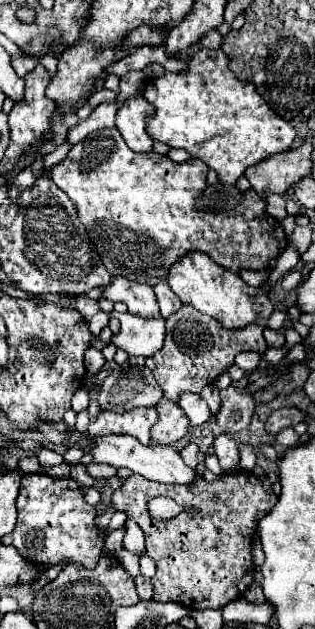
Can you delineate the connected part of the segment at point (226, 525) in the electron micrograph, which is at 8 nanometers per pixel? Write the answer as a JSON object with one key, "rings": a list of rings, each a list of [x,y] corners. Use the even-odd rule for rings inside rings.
{"rings":[[[133,474],[127,478],[115,492],[111,506],[113,510],[121,510],[127,514],[127,518],[133,518],[143,534],[145,534],[145,548],[147,556],[155,562],[157,574],[153,576],[153,590],[155,600],[159,598],[241,598],[247,590],[247,586],[253,582],[253,558],[251,558],[251,546],[253,546],[253,534],[255,534],[255,516],[259,510],[271,510],[277,502],[277,496],[263,488],[261,480],[253,474],[229,474],[221,476],[213,482],[199,480],[195,488],[183,488],[183,486],[165,486],[159,482],[151,482],[139,474]],[[155,496],[169,496],[179,506],[183,506],[183,512],[169,520],[169,522],[155,522],[147,514],[147,502]]]}

